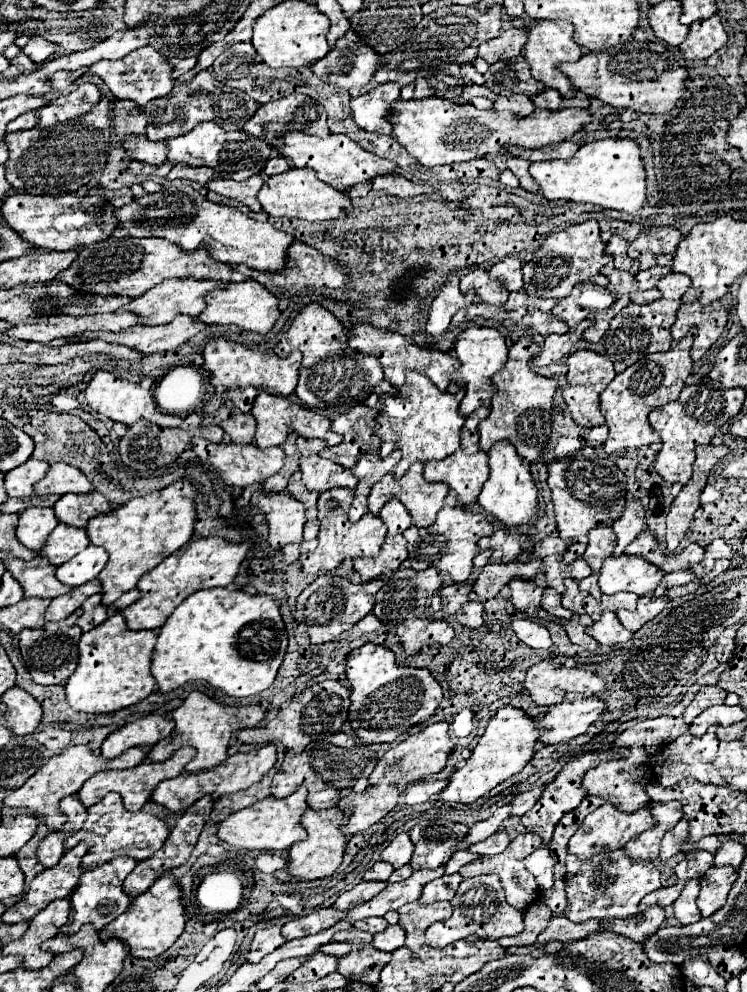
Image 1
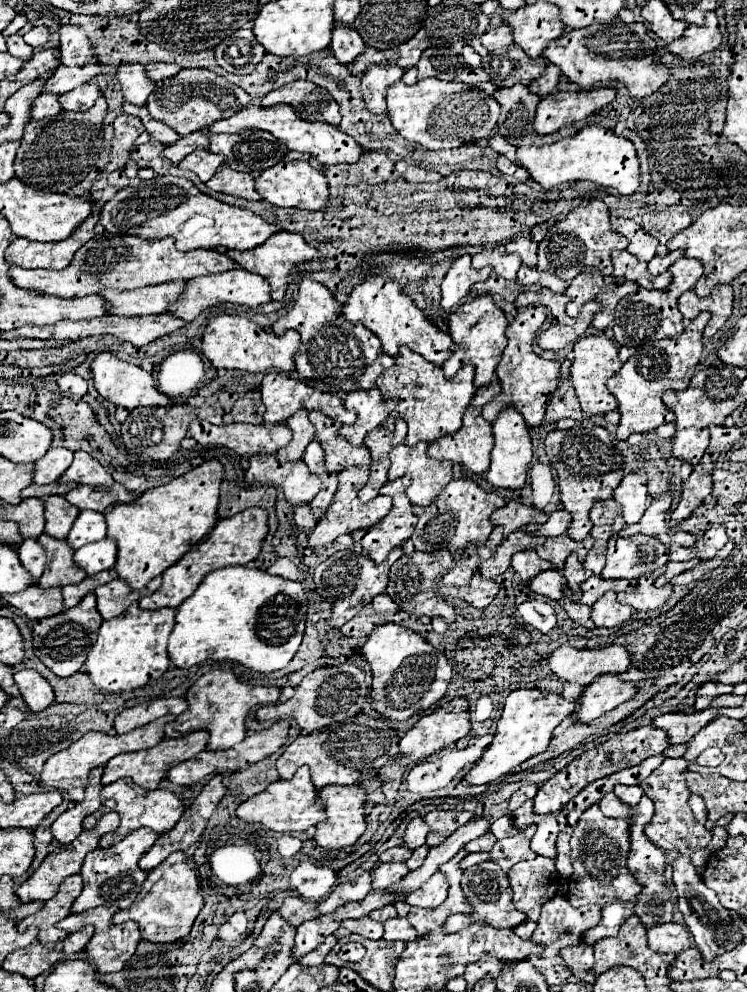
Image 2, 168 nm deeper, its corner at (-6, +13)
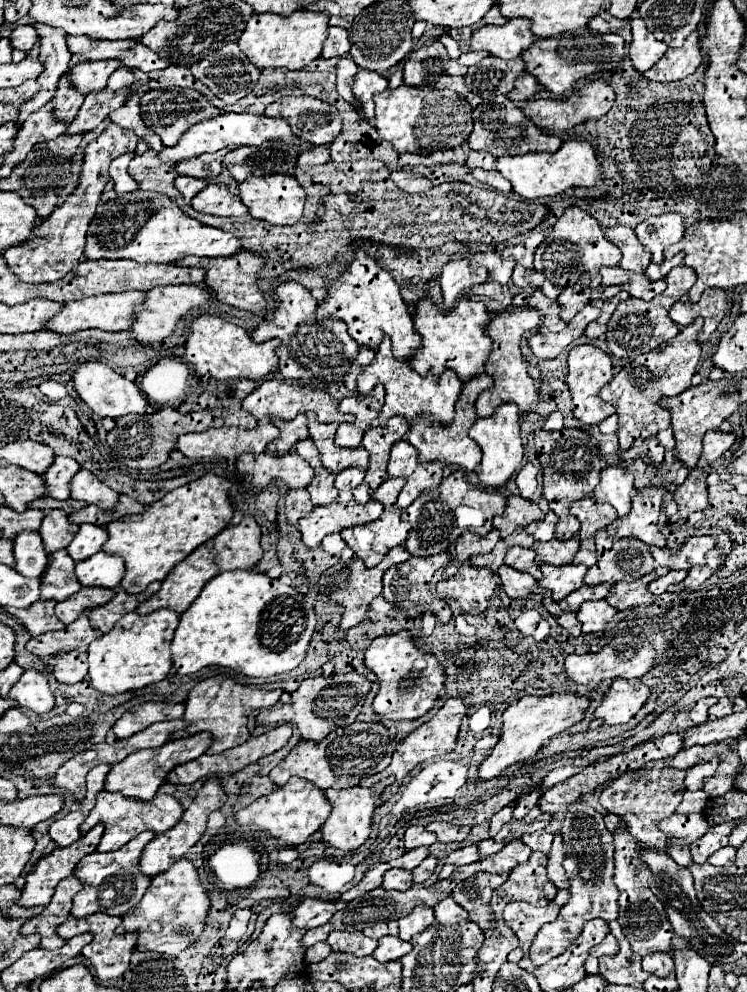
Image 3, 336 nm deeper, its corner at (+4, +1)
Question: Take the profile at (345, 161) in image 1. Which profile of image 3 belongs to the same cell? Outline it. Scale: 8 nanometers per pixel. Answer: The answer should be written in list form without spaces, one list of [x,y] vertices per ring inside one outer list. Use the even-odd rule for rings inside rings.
[[[221,113],[219,117],[215,119],[209,119],[209,121],[203,121],[203,123],[197,123],[195,127],[191,127],[177,145],[173,147],[165,147],[163,153],[159,153],[161,161],[163,163],[179,163],[183,159],[191,159],[191,157],[197,157],[201,153],[213,153],[213,151],[219,151],[223,147],[241,147],[241,145],[261,145],[265,141],[283,141],[283,143],[291,143],[295,147],[303,147],[305,143],[301,139],[297,139],[291,129],[289,129],[289,123],[283,121],[283,119],[269,119],[265,115],[251,115],[251,113]]]

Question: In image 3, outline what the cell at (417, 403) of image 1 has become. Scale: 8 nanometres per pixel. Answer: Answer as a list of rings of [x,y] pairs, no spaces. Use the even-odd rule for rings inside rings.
[[[387,337],[381,341],[371,367],[367,367],[363,371],[363,375],[359,375],[357,389],[361,395],[369,395],[373,391],[375,383],[383,383],[385,393],[387,393],[385,405],[377,417],[377,421],[381,421],[381,423],[385,423],[385,419],[391,419],[393,415],[403,415],[409,423],[413,423],[413,419],[419,419],[419,417],[433,417],[441,425],[449,425],[455,415],[453,413],[455,403],[457,403],[461,389],[463,389],[463,383],[455,375],[455,371],[445,371],[441,375],[441,379],[433,379],[433,375],[421,377],[415,369],[407,367],[405,363],[399,363],[391,353],[391,341]]]

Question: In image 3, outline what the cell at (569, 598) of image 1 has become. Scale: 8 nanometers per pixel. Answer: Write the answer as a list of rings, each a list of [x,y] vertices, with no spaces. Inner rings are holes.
[[[541,565],[539,569],[543,571],[543,579],[539,581],[539,587],[551,591],[555,601],[561,601],[571,591],[579,589],[587,573],[587,567],[583,565],[561,565],[561,567]]]

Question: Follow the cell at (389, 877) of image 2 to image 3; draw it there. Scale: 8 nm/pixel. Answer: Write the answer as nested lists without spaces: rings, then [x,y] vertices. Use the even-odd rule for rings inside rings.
[[[389,869],[383,875],[383,889],[399,889],[399,891],[407,891],[413,885],[411,881],[411,871],[403,871],[403,869]]]

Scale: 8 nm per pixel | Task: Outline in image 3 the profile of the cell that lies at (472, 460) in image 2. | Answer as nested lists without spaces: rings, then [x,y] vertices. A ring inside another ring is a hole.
[[[481,373],[471,383],[465,383],[461,397],[457,401],[457,407],[455,407],[455,419],[447,427],[431,421],[431,419],[415,419],[415,423],[411,423],[411,429],[407,433],[407,441],[415,449],[419,449],[421,461],[443,461],[449,465],[457,465],[461,471],[475,471],[479,467],[481,451],[479,451],[479,445],[469,437],[469,427],[473,427],[473,423],[477,419],[477,413],[475,413],[477,397],[491,387],[493,387],[493,379],[487,373]]]

